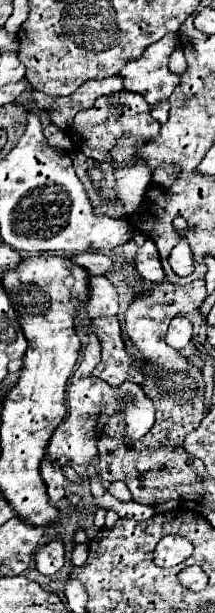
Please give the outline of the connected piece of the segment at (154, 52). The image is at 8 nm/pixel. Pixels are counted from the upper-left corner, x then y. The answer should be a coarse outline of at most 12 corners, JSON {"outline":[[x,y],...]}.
{"outline":[[177,34],[147,46],[119,76],[151,108],[169,100],[179,76],[167,68]]}

